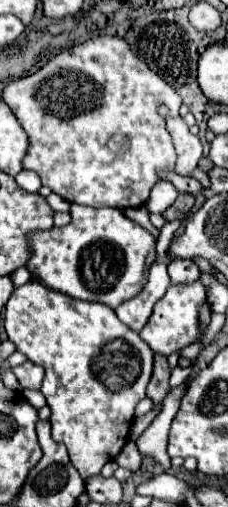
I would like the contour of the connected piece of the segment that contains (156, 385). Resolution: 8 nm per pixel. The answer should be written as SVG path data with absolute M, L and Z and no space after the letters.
M155 354L153 376L151 376L151 382L147 386L147 396L155 404L159 404L167 396L167 388L169 388L169 364L167 364L167 358L161 356L161 354Z

